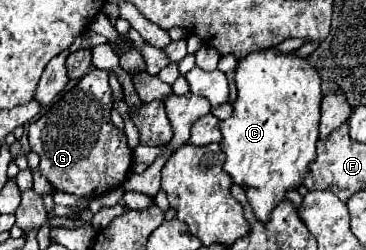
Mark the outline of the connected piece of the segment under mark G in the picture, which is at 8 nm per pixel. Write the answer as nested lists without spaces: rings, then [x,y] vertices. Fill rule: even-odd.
[[[92,70],[80,78],[80,82],[66,92],[58,102],[54,102],[36,122],[28,126],[28,140],[30,150],[40,156],[40,174],[60,192],[70,194],[92,194],[92,192],[108,192],[112,188],[122,186],[132,166],[132,150],[126,144],[126,134],[112,126],[110,122],[112,110],[112,92],[108,86],[108,72],[106,70]]]

